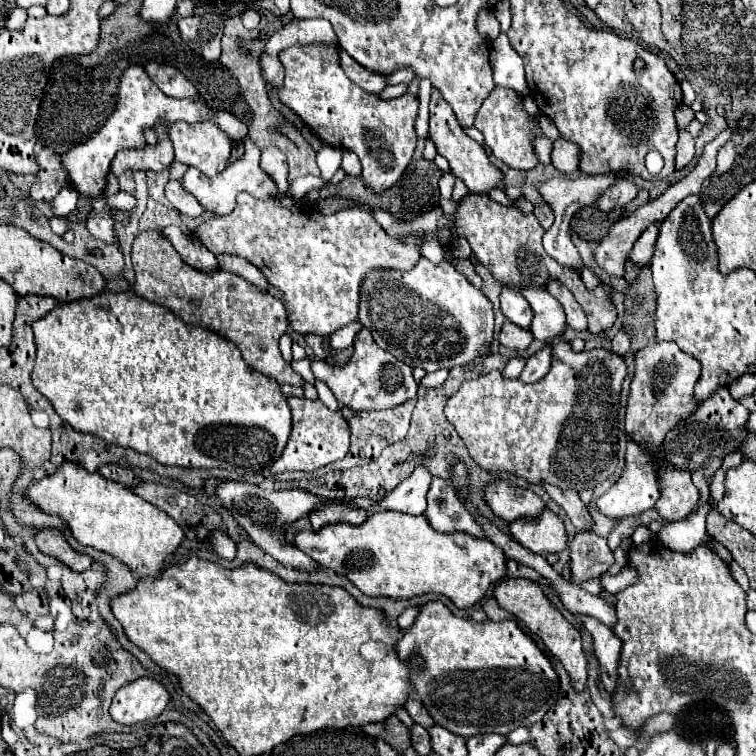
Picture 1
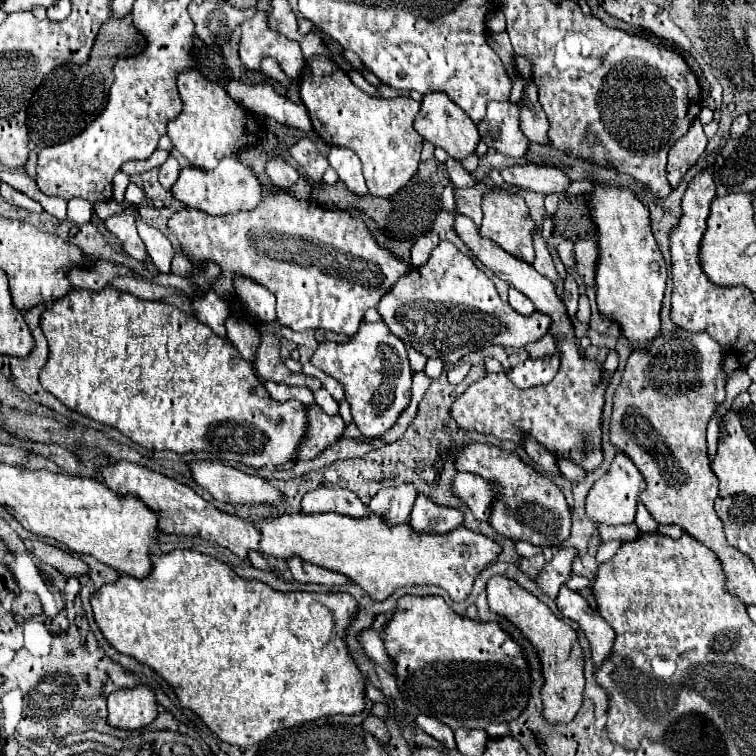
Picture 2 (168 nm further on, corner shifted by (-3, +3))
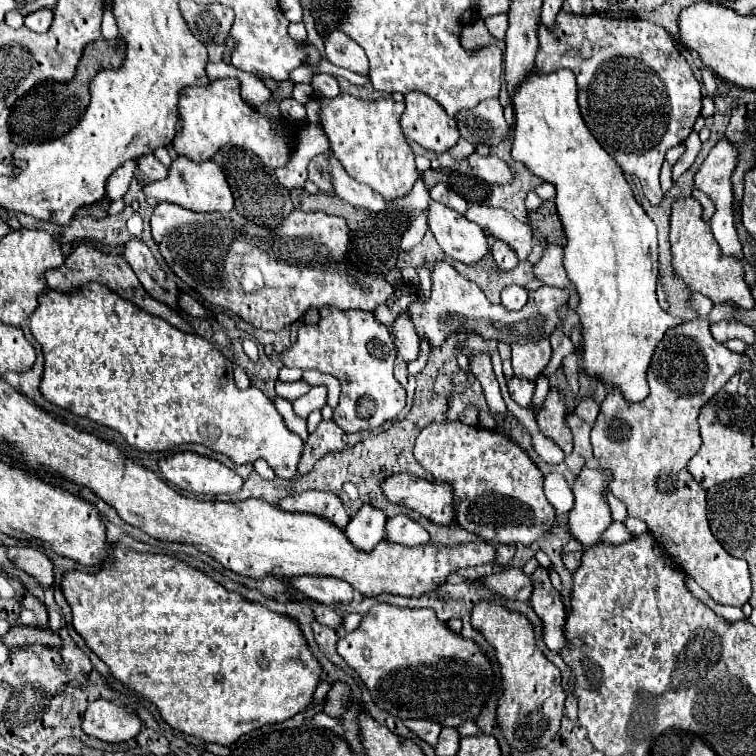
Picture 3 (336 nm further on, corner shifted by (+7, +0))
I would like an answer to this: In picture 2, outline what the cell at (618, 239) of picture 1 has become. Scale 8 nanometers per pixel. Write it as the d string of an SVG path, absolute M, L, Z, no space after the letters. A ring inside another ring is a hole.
M595 238L589 240L579 240L573 246L573 254L575 254L575 270L577 274L583 278L587 288L595 286L595 260L597 260L597 244Z

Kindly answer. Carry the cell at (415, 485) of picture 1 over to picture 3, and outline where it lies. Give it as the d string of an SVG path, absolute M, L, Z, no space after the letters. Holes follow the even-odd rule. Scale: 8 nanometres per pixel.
M363 505L351 517L349 525L345 527L345 535L357 549L371 551L385 537L385 523L387 523L385 511L373 505Z

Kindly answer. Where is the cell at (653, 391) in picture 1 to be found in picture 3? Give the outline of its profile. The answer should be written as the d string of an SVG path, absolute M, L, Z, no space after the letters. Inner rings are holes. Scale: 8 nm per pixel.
M693 319L687 323L679 323L671 327L661 343L657 345L651 365L649 365L649 395L641 403L629 403L617 387L613 387L599 407L597 421L591 429L591 445L593 453L599 459L603 469L613 471L613 481L609 483L609 491L627 505L629 517L643 519L655 539L669 551L669 555L685 569L689 577L693 577L717 603L743 607L751 597L751 581L749 567L743 559L731 557L719 541L713 537L705 511L707 491L689 475L687 463L701 447L701 435L697 425L697 415L707 399L713 399L717 391L735 375L751 369L751 359L747 355L739 355L729 351L725 345L717 343L709 331L711 319Z

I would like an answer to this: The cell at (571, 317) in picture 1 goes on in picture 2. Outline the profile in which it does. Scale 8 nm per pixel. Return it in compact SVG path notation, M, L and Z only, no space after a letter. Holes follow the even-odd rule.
M539 232L533 234L533 246L535 246L535 262L533 262L535 270L539 274L543 274L545 278L549 278L553 284L557 284L559 278L557 278L557 272L555 272L553 258L551 258L551 254L547 250L547 242L543 240L543 236Z

